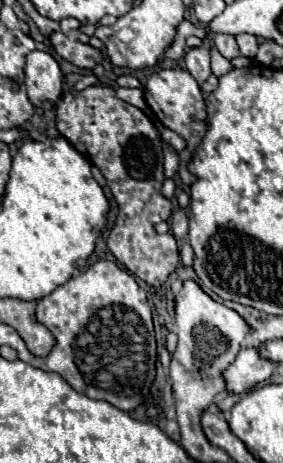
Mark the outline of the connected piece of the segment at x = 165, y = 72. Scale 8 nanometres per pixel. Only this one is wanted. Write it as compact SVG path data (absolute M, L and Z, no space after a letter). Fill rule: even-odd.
M180 67L162 69L162 71L156 71L150 75L150 79L144 87L144 99L164 125L168 129L176 131L186 141L186 149L177 152L180 157L178 175L184 185L192 185L196 181L196 177L192 173L188 173L186 165L192 159L192 149L196 149L196 141L200 141L200 133L204 133L204 95L202 95L200 85L186 69L180 69Z

